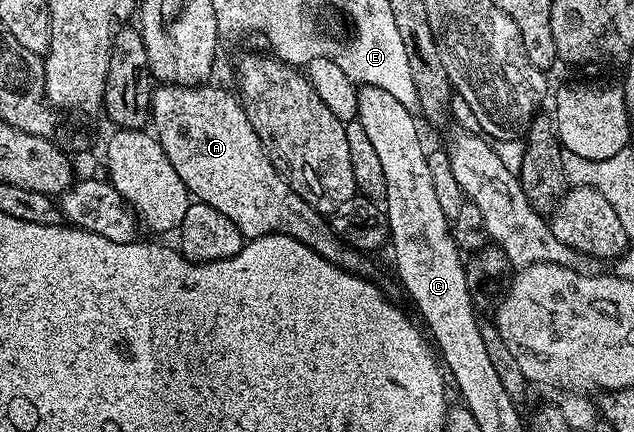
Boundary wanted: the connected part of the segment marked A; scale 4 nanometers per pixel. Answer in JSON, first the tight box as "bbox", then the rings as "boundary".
{"bbox":[151,83,371,273],"boundary":[[[163,83],[156,86],[151,93],[151,119],[153,134],[159,139],[165,157],[177,171],[177,176],[187,186],[188,191],[198,202],[213,205],[217,213],[225,213],[233,225],[243,234],[244,240],[265,237],[266,235],[288,235],[325,257],[333,265],[344,267],[346,271],[367,273],[371,263],[366,254],[348,247],[343,240],[335,236],[328,216],[323,215],[313,205],[309,205],[287,183],[284,172],[275,168],[275,163],[267,155],[261,137],[253,133],[249,117],[240,103],[238,94],[226,91],[223,87],[175,86],[174,83]]]}

